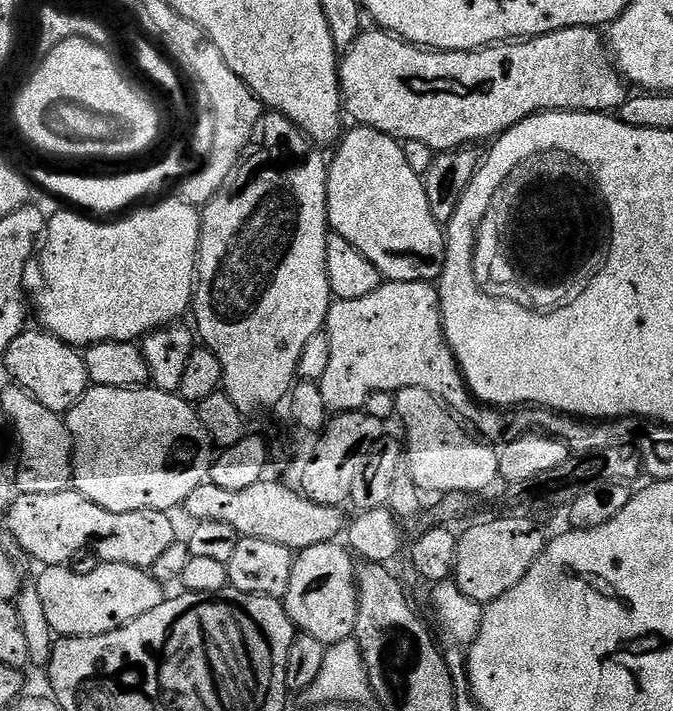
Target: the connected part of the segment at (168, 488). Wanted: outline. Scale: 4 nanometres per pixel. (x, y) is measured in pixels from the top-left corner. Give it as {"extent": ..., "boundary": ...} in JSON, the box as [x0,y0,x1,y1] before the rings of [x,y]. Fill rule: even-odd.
{"extent":[66,386,214,513],"boundary":[[[92,386],[66,413],[66,423],[72,435],[75,491],[111,512],[158,510],[171,513],[172,508],[179,509],[191,492],[206,483],[212,471],[214,445],[206,426],[202,426],[199,411],[175,392],[164,392],[155,386]]]}

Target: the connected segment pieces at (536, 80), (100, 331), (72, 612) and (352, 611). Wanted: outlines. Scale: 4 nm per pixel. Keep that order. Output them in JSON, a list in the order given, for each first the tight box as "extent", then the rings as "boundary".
[{"extent":[339,28,626,152],"boundary":[[[567,28],[566,30],[558,30],[554,34],[546,34],[545,36],[535,36],[532,40],[522,40],[519,42],[509,42],[506,44],[497,44],[490,48],[479,48],[477,52],[437,52],[435,50],[429,50],[427,48],[417,48],[416,45],[407,43],[400,39],[398,36],[393,36],[391,32],[385,32],[383,30],[375,30],[373,32],[361,32],[360,37],[354,42],[354,46],[350,46],[347,52],[343,53],[342,59],[339,61],[340,66],[340,94],[342,97],[342,108],[345,113],[348,112],[353,116],[357,125],[365,128],[373,128],[379,132],[384,132],[388,136],[395,136],[397,140],[403,142],[405,140],[413,140],[414,142],[426,142],[426,146],[430,146],[433,152],[448,152],[451,148],[465,147],[469,142],[476,142],[472,140],[485,140],[485,142],[491,141],[493,138],[502,135],[502,133],[510,126],[514,126],[518,122],[522,122],[526,118],[535,116],[538,112],[607,112],[611,113],[613,110],[619,109],[620,105],[624,103],[626,99],[626,81],[619,72],[616,71],[616,65],[610,55],[610,49],[602,39],[601,33],[595,28]]]},{"extent":[34,199,201,346],"boundary":[[[176,199],[173,204],[164,204],[164,208],[154,208],[152,206],[152,212],[140,212],[140,216],[136,216],[134,218],[130,218],[128,216],[128,224],[119,224],[117,219],[113,219],[111,222],[108,222],[108,224],[99,224],[99,219],[93,218],[91,215],[88,214],[81,214],[79,211],[76,210],[68,210],[72,212],[56,212],[53,214],[53,216],[50,216],[50,219],[47,221],[46,224],[46,235],[43,237],[42,240],[42,251],[39,253],[38,256],[38,264],[40,260],[40,272],[42,275],[44,275],[44,284],[45,288],[41,290],[40,297],[37,298],[36,304],[34,300],[34,312],[37,312],[38,315],[40,315],[40,320],[42,323],[43,331],[45,332],[51,332],[52,335],[58,337],[62,342],[66,342],[67,344],[73,345],[73,346],[87,346],[90,344],[101,344],[102,342],[110,342],[113,340],[114,342],[136,342],[139,341],[141,338],[148,335],[150,332],[156,331],[158,328],[166,328],[172,325],[175,325],[177,323],[176,320],[179,318],[180,315],[183,314],[185,311],[186,313],[191,309],[192,302],[194,299],[194,293],[196,291],[196,265],[194,262],[195,260],[200,257],[200,217],[201,213],[197,211],[193,205],[188,204],[185,202],[185,200],[182,199]]]},{"extent":[34,564,166,637],"boundary":[[[125,564],[95,565],[89,572],[71,572],[68,566],[48,566],[34,587],[42,598],[53,633],[57,637],[97,636],[118,630],[142,614],[150,614],[166,598],[165,585],[152,577],[151,571]]]},{"extent":[282,543,358,646],"boundary":[[[343,543],[319,544],[299,549],[290,574],[290,590],[282,598],[286,614],[300,632],[318,638],[326,646],[353,639],[358,618],[357,565]]]}]

